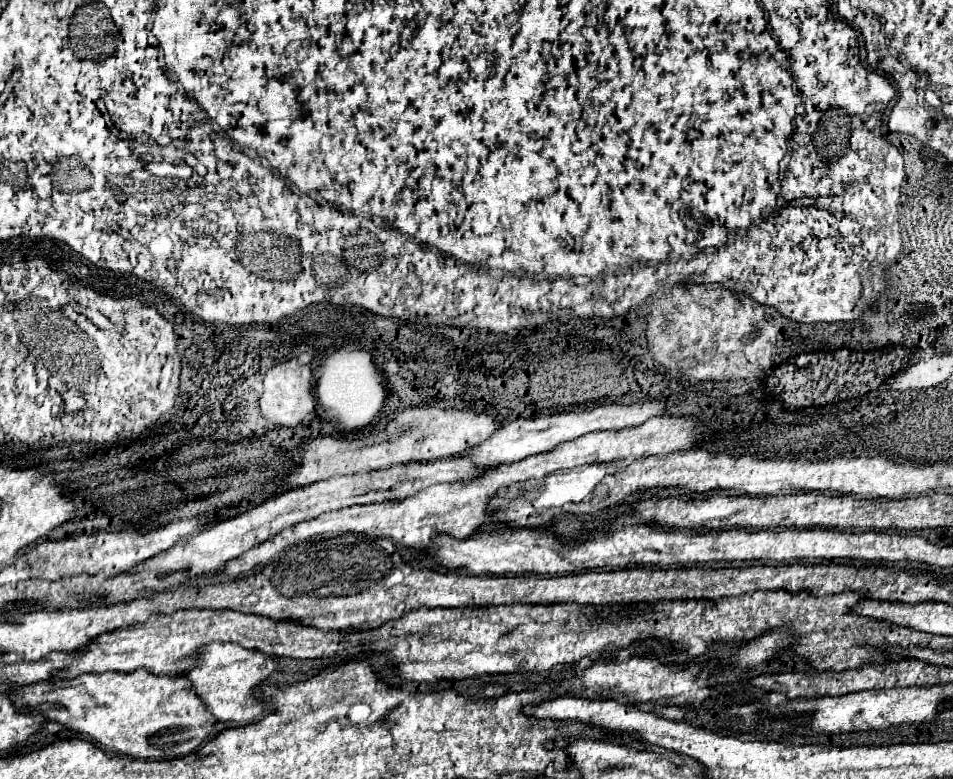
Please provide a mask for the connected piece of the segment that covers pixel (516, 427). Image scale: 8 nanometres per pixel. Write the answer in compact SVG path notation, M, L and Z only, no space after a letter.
M645 402L645 404L601 404L595 408L585 408L581 412L559 412L543 418L531 418L531 420L513 420L505 424L501 430L497 430L487 442L471 448L465 458L471 458L479 466L497 466L497 464L511 464L515 460L523 460L533 454L543 454L553 448L557 448L561 442L569 442L575 438L581 438L589 432L599 432L599 430L623 430L631 426L639 426L645 420L653 416L663 416L665 414L665 404L661 402Z

